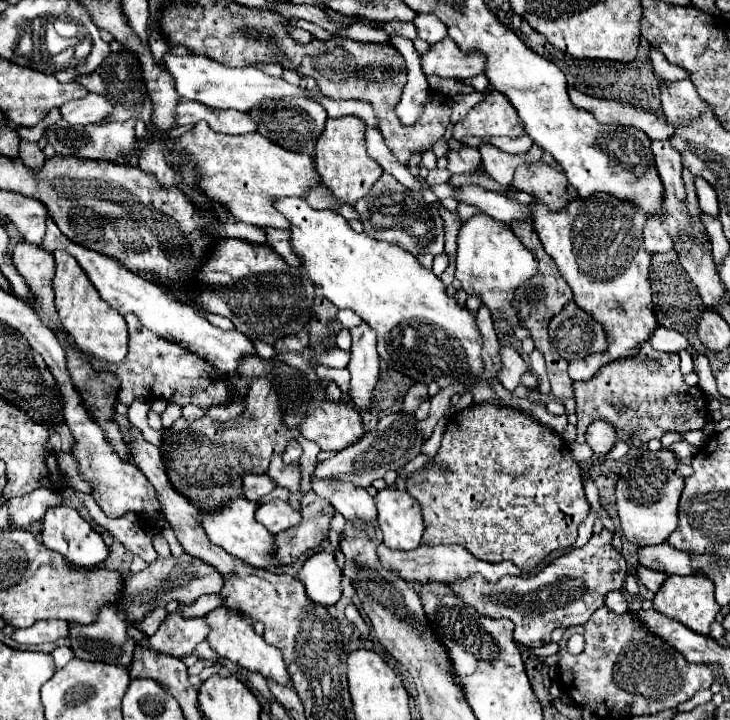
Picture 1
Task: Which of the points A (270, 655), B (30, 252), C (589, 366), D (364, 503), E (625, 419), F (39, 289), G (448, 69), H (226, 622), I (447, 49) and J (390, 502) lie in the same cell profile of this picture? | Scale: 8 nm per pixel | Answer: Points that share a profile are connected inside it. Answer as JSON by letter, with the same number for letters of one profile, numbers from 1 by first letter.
{"A":1,"B":2,"C":3,"D":4,"E":5,"F":2,"G":6,"H":1,"I":6,"J":7}

